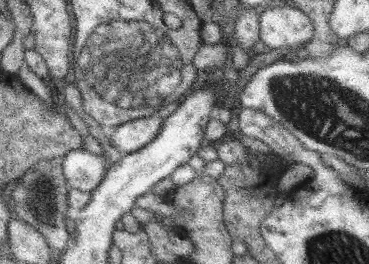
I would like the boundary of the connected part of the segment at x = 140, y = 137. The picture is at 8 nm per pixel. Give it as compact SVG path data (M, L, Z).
M153 115L136 118L119 124L107 131L109 142L113 148L124 153L132 153L151 142L161 128L162 119Z

